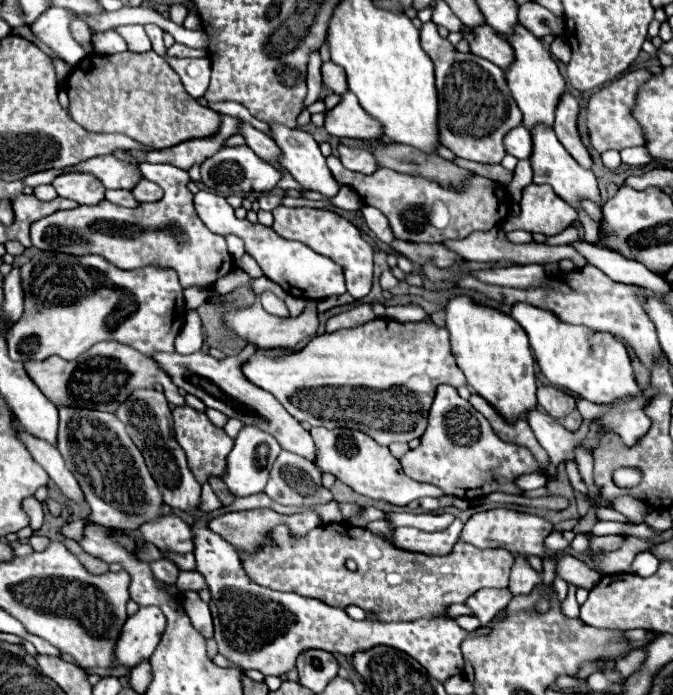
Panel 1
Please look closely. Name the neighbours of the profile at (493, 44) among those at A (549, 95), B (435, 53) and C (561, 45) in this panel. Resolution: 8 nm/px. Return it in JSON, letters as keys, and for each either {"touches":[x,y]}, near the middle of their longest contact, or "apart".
{"A":{"touches":[513,52]},"B":{"touches":[487,59]},"C":"apart"}

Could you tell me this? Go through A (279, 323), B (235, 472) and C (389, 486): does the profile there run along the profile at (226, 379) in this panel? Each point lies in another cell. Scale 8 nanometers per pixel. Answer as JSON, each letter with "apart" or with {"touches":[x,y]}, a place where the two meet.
{"A":{"touches":[254,344]},"B":{"touches":[268,432]},"C":{"touches":[314,444]}}

